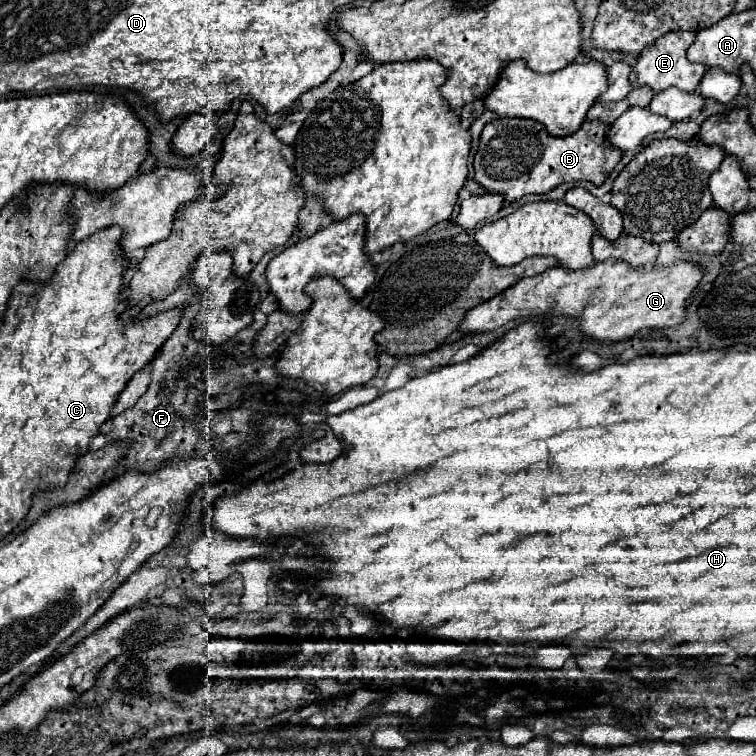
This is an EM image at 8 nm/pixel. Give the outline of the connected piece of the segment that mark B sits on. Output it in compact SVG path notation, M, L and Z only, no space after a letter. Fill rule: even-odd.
M497 118L485 124L481 132L481 150L473 162L475 182L487 192L501 194L507 202L515 202L527 194L545 194L563 182L603 184L623 156L621 150L609 146L607 132L607 124L585 120L575 134L557 138L531 118ZM601 148L609 150L601 152Z

